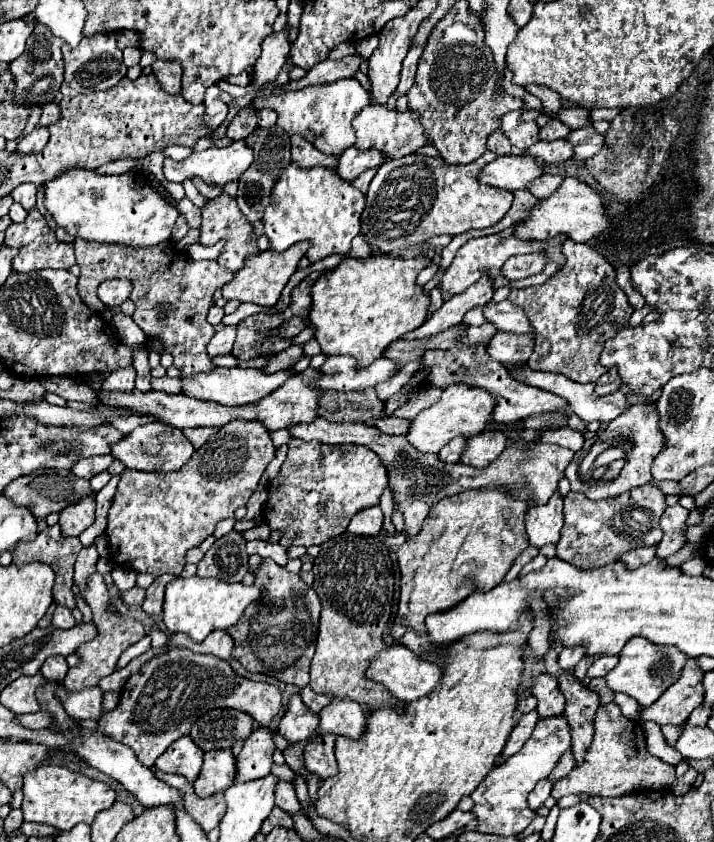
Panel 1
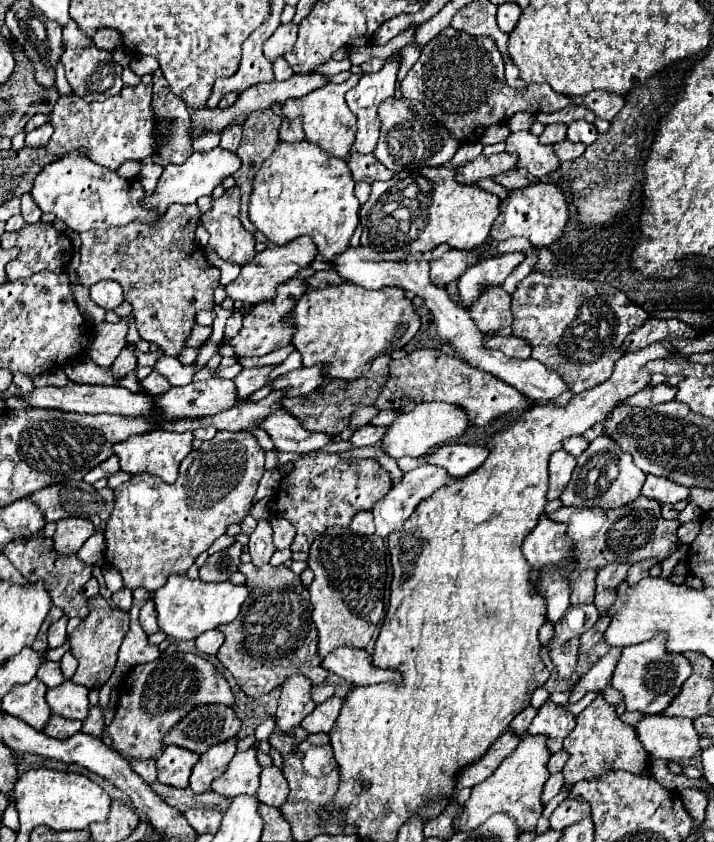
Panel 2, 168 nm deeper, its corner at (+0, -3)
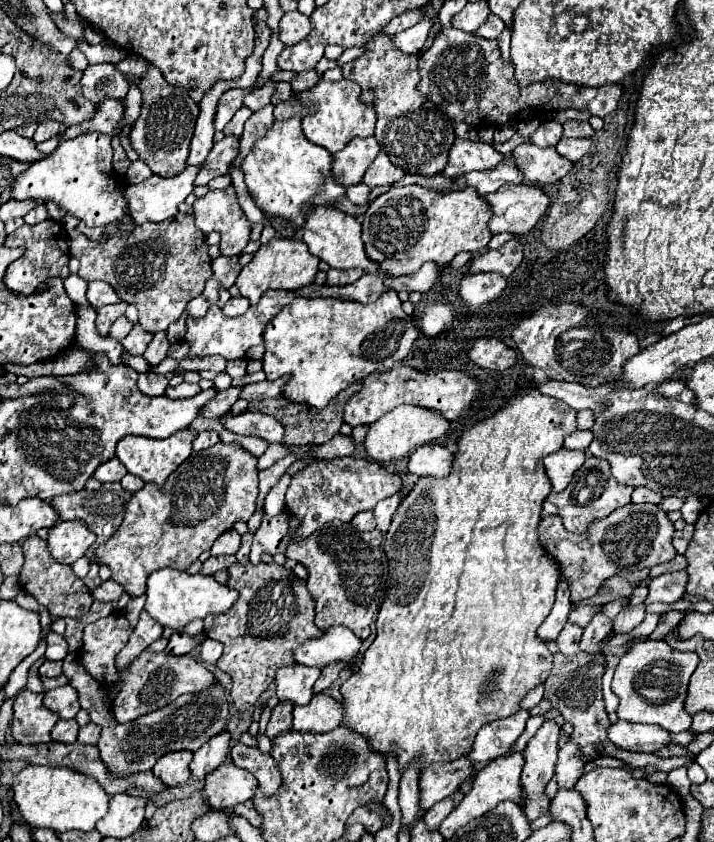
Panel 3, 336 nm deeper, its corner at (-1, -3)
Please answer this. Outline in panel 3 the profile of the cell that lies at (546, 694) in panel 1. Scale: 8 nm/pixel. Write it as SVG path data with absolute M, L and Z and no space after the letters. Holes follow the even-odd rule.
M547 719L525 747L521 785L527 797L527 805L523 813L529 821L545 815L549 809L549 799L543 795L543 789L555 773L559 735L561 735L561 727L555 721Z

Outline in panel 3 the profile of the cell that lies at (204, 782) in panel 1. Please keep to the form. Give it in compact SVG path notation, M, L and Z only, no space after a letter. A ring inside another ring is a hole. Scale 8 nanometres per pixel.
M223 731L215 735L211 741L207 741L199 751L195 751L193 761L191 761L191 775L197 781L203 781L211 771L215 771L229 755L229 733Z

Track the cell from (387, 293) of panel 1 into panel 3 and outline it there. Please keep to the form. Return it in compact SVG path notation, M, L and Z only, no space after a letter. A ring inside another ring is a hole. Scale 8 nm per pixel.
M387 291L375 303L367 305L333 297L299 297L283 307L263 331L267 347L263 371L267 379L293 375L283 395L321 409L353 381L361 381L373 371L385 371L403 361L417 335L419 331L401 309L395 291Z

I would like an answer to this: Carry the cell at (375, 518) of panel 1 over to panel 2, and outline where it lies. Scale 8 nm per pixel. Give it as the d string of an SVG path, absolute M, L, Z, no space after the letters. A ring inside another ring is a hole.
M360 511L358 515L354 515L352 523L350 523L350 529L354 533L360 533L360 535L372 535L374 533L374 523L372 523L372 511Z

